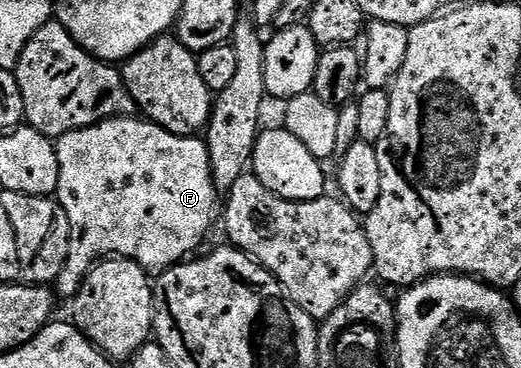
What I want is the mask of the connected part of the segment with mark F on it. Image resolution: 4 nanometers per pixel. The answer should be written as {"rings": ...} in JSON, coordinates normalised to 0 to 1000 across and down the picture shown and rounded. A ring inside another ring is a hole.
{"rings":[[[213,318],[209,329],[194,329],[177,345],[161,345],[138,356],[131,367],[109,375],[111,440],[115,443],[115,497],[107,543],[131,573],[131,606],[138,617],[138,649],[131,671],[131,704],[123,715],[123,736],[115,736],[107,766],[107,796],[113,810],[138,813],[154,791],[161,758],[175,731],[198,704],[238,698],[246,709],[259,709],[267,726],[282,736],[309,736],[328,731],[344,717],[359,693],[370,690],[380,663],[393,649],[403,628],[403,609],[411,601],[411,554],[420,554],[422,527],[409,497],[407,454],[401,438],[401,405],[386,370],[347,372],[309,351],[294,329],[253,318]]]}

